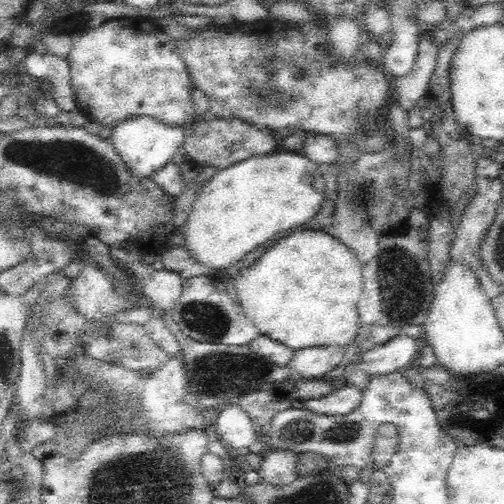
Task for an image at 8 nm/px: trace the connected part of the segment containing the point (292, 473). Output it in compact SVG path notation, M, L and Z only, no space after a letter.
M270 448L262 458L259 478L272 486L284 486L294 482L300 475L297 469L298 455L284 449Z

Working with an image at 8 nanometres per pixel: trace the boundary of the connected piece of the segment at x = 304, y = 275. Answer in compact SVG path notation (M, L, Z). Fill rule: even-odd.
M294 230L286 236L279 237L276 244L273 244L265 254L252 265L242 267L238 272L234 272L230 278L235 284L236 300L241 305L243 314L251 320L256 328L259 330L260 335L266 335L284 345L286 347L299 351L303 348L316 347L316 346L330 346L330 347L346 347L354 343L355 336L358 334L361 322L358 315L358 302L363 289L363 267L364 263L357 260L356 254L347 248L342 242L339 242L331 234L326 232L317 232L316 230Z

